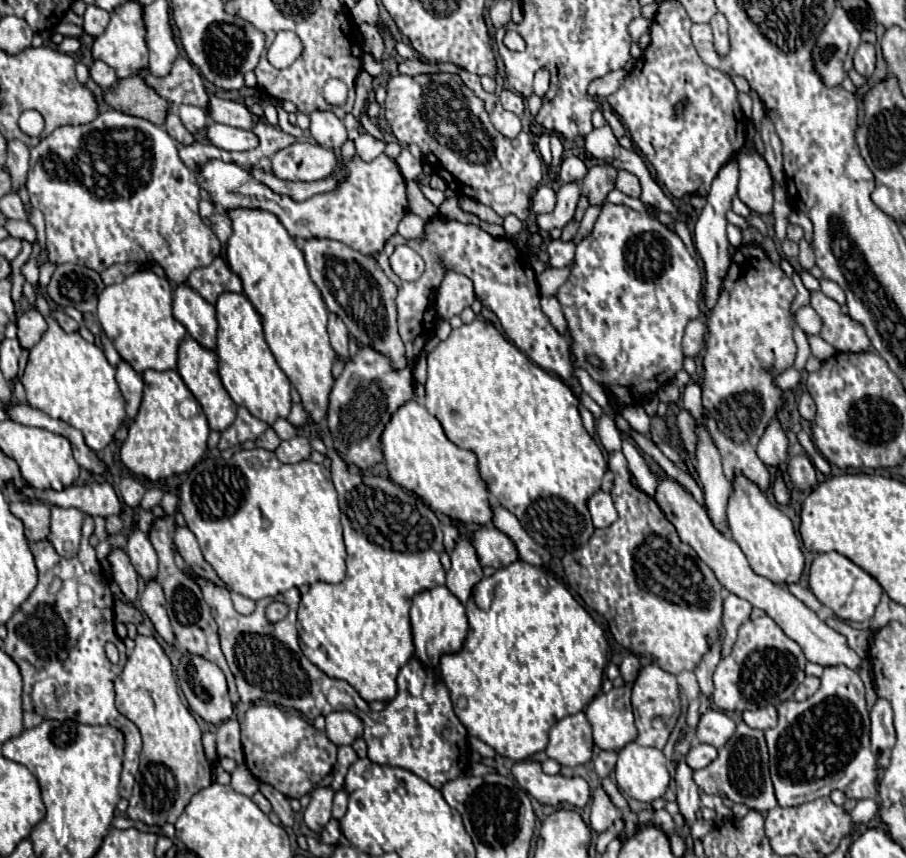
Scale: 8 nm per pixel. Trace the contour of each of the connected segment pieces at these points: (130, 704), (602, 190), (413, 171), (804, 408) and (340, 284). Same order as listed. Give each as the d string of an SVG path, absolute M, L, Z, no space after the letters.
M135 637L135 649L115 681L115 693L117 711L133 721L143 735L139 765L143 785L135 785L127 815L129 819L143 821L145 825L161 827L165 823L175 823L177 817L185 811L191 797L211 785L213 763L203 751L201 729L195 717L181 703L173 665L155 637Z
M611 165L591 167L585 179L581 181L581 195L585 195L591 205L603 203L605 195L615 187L615 177L617 177L617 169Z
M403 147L401 155L397 157L397 165L399 165L399 169L401 169L401 173L403 173L405 179L417 179L421 175L421 161L417 161L409 153L407 147Z
M803 391L801 397L799 397L799 413L807 421L813 421L813 417L815 417L815 403L813 403L813 399L807 391Z
M315 237L305 239L303 253L311 279L319 287L327 309L345 323L349 335L361 347L373 347L375 351L385 355L395 369L405 369L409 365L409 359L405 355L405 343L397 331L397 287L383 273L377 259L351 249L341 241Z

